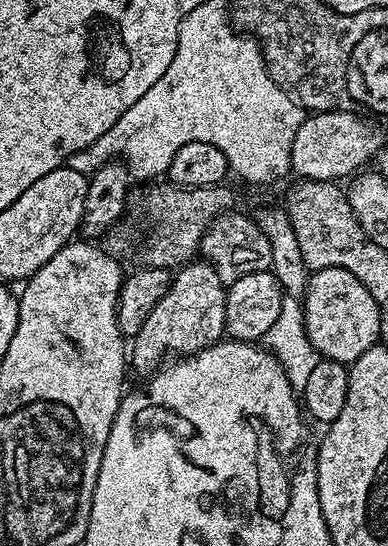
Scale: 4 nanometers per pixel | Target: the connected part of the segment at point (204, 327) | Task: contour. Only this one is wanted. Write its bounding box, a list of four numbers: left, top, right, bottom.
[131,261,226,377]

